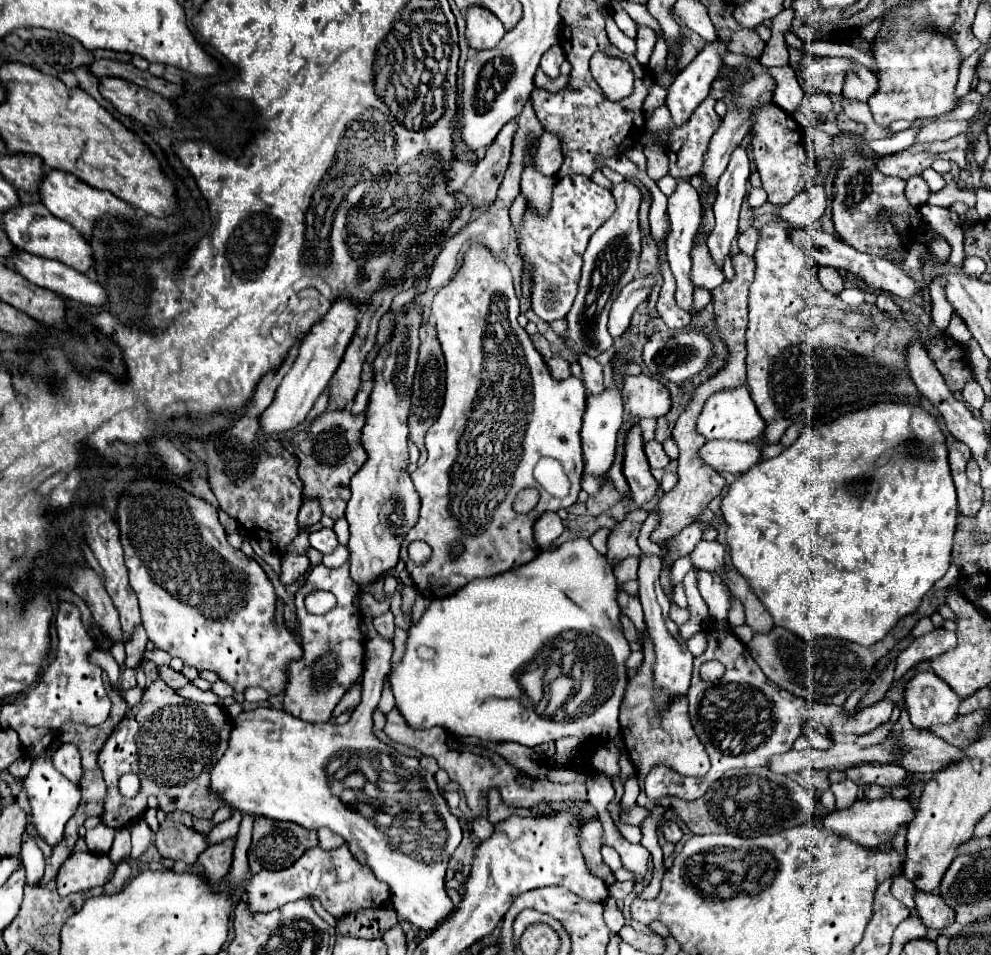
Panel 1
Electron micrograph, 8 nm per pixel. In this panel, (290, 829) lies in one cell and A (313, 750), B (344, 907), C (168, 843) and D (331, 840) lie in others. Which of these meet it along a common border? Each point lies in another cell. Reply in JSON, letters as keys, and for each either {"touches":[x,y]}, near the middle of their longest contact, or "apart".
{"A":{"touches":[287,821]},"B":{"touches":[286,867]},"C":"apart","D":{"touches":[317,838]}}

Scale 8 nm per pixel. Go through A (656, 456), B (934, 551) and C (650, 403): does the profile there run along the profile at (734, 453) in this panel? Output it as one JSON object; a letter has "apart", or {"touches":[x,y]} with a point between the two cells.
{"A":"apart","B":{"touches":[749,468]},"C":"apart"}

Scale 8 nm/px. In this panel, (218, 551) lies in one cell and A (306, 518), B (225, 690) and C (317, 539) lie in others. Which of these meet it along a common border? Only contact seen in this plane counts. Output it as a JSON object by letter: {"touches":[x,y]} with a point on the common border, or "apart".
{"A":"apart","B":{"touches":[229,683]},"C":"apart"}

